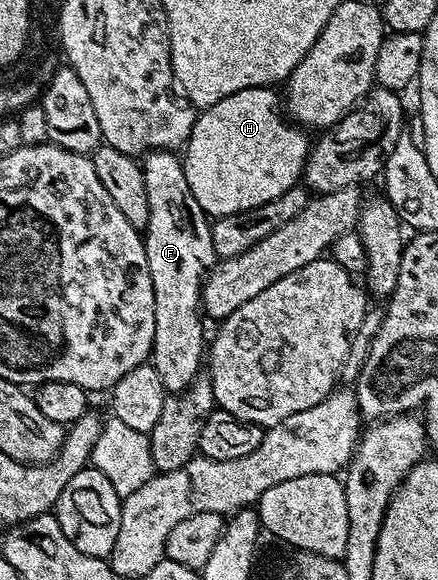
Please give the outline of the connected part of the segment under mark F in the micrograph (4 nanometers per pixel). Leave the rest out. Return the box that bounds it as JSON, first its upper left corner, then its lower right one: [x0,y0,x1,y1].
[141,151,216,393]

